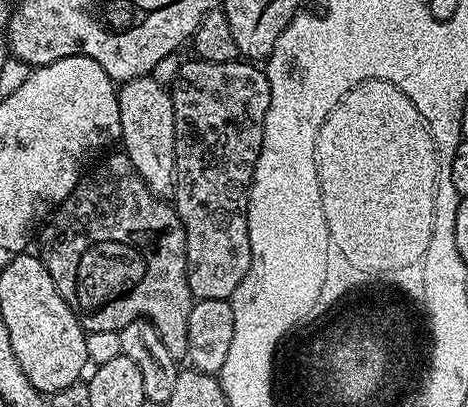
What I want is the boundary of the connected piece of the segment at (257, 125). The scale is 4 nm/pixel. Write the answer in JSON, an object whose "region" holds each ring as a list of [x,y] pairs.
{"region":[[[201,60],[183,61],[180,72],[172,83],[170,95],[172,96],[172,108],[174,109],[174,123],[176,124],[176,184],[172,205],[178,213],[178,219],[184,224],[184,236],[186,237],[186,275],[188,276],[188,288],[194,293],[195,299],[220,298],[229,299],[230,295],[240,288],[240,280],[248,276],[250,261],[252,260],[252,248],[248,240],[248,204],[250,203],[250,187],[254,180],[256,160],[262,151],[262,137],[264,136],[264,120],[270,107],[270,85],[266,79],[265,69],[258,70],[253,61],[235,60],[233,62],[203,62]]]}

